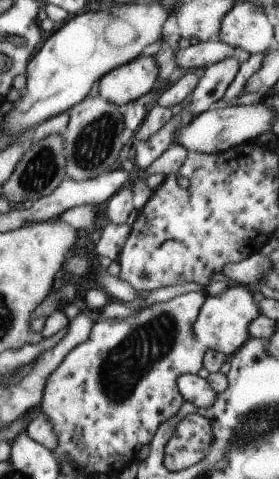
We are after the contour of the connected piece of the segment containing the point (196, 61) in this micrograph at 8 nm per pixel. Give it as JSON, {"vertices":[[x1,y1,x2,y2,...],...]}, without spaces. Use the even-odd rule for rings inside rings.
{"vertices":[[212,39,204,42,194,43,188,48,179,48,176,52,176,63,182,69,194,71,198,67,207,68,213,63,235,57,236,47,226,45,220,39]]}

